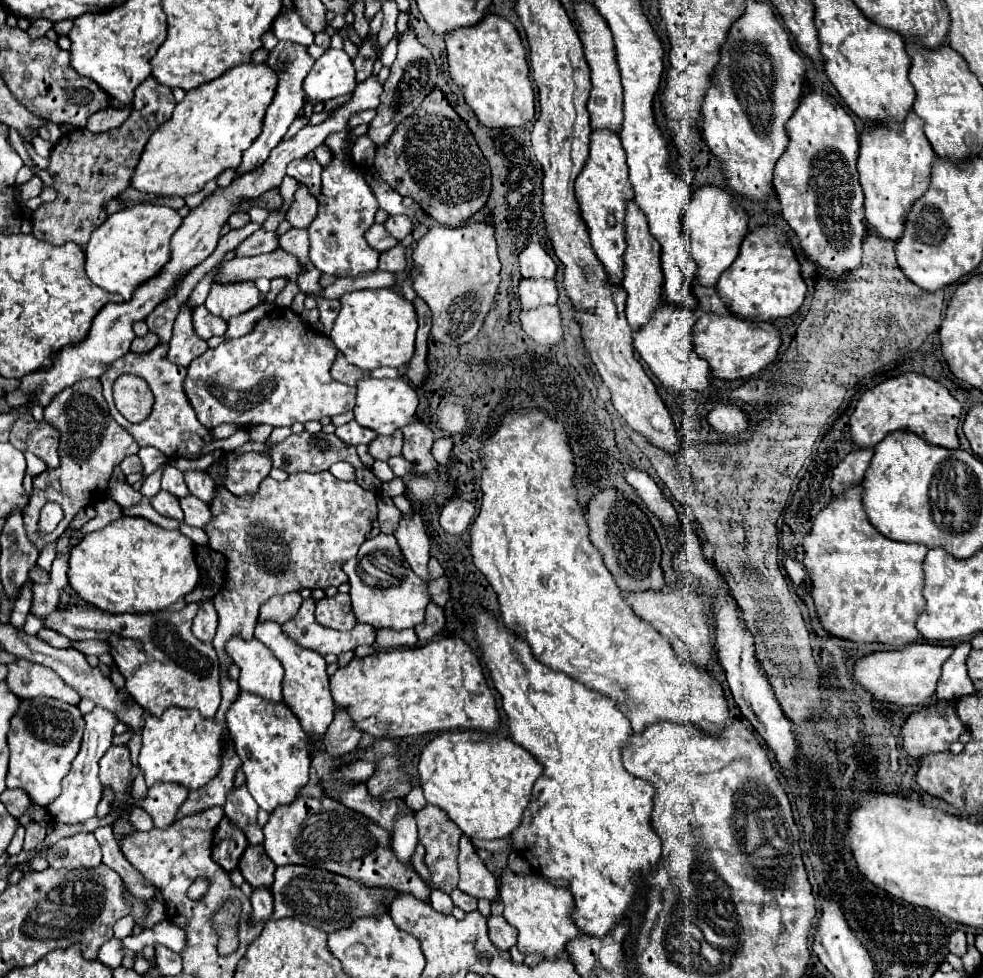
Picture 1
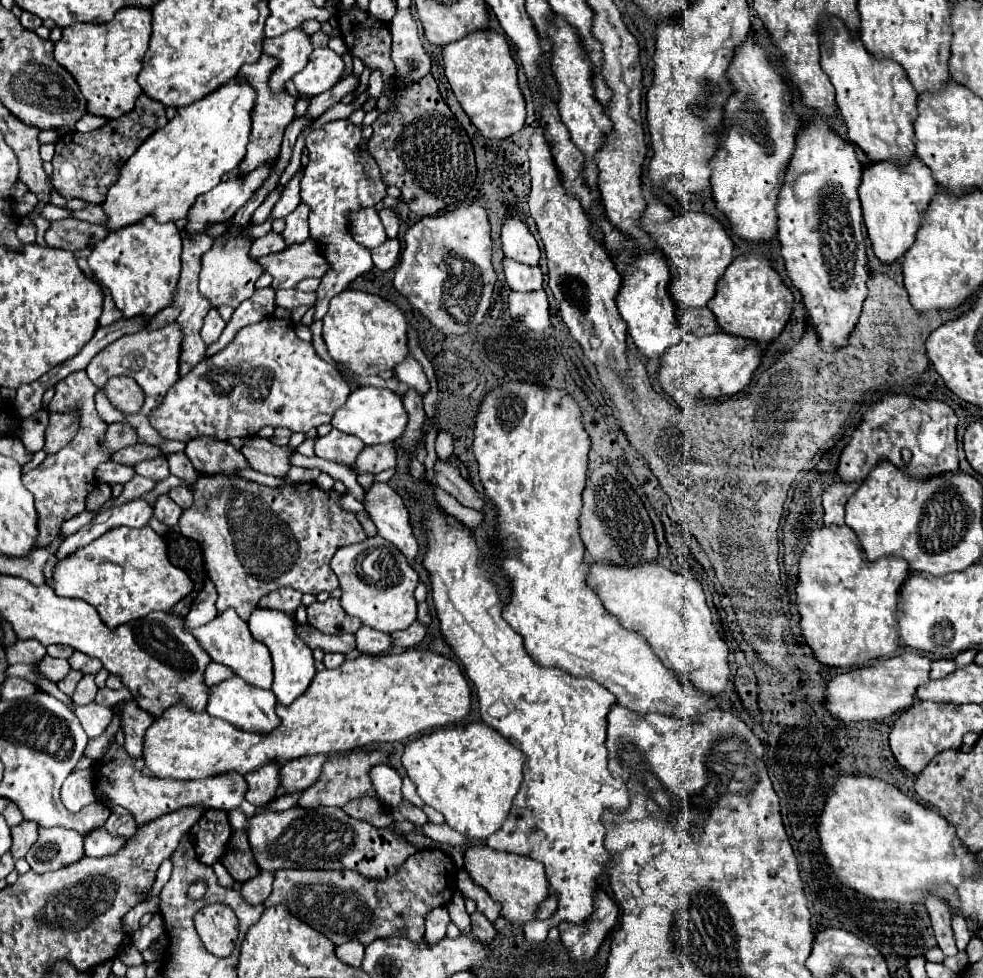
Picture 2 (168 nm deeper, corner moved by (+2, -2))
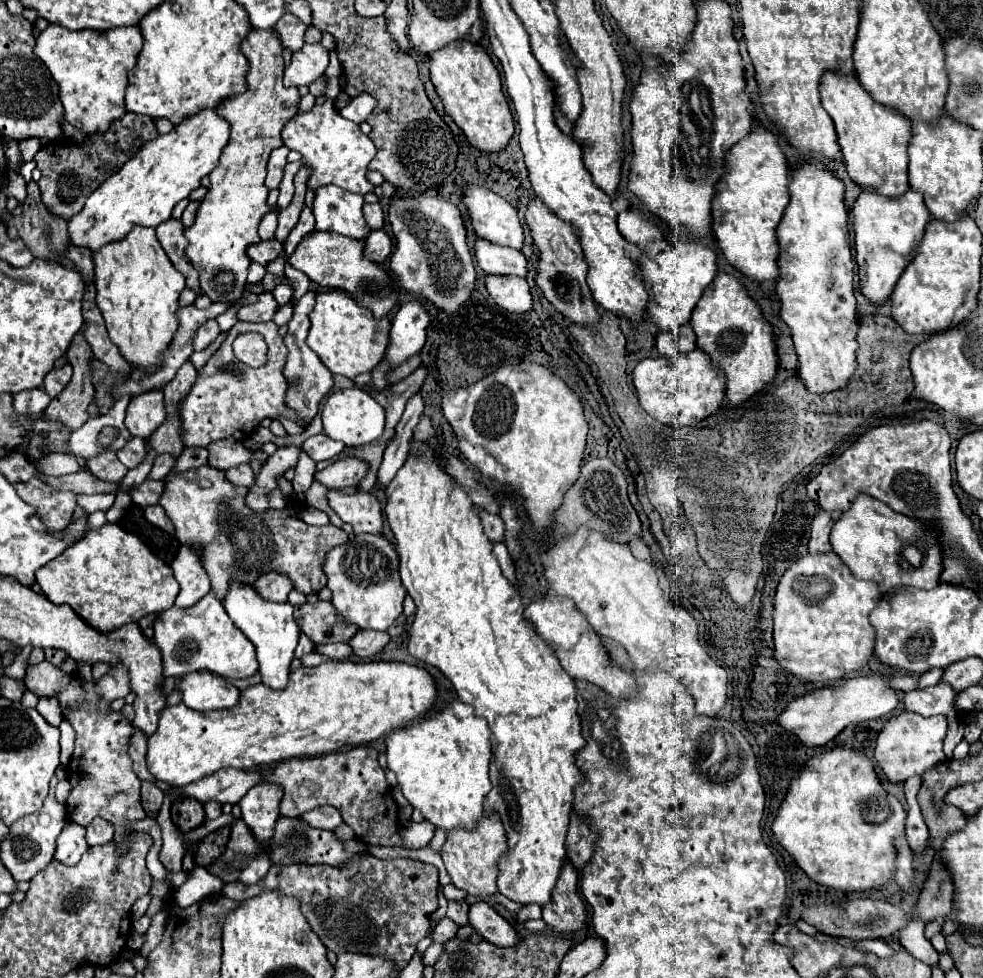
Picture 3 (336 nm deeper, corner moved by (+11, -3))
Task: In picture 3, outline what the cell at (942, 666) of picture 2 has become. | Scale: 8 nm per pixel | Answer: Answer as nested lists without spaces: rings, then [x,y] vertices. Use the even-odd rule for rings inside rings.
[[[896,675],[896,677],[892,677],[892,681],[890,681],[890,687],[892,689],[900,689],[900,693],[906,693],[906,691],[912,691],[914,687],[916,687],[916,683],[918,683],[918,677],[912,677],[912,675]]]

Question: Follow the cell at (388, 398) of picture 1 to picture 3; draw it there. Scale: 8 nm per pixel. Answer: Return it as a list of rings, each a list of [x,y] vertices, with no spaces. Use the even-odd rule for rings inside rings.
[[[358,387],[336,389],[328,395],[324,409],[322,409],[322,425],[324,433],[336,441],[342,441],[348,447],[364,445],[378,439],[384,431],[384,409],[364,391]]]

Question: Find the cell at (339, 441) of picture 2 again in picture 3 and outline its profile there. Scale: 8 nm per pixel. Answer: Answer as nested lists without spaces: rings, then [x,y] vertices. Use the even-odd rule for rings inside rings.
[[[320,433],[320,435],[308,437],[304,441],[302,449],[310,459],[314,459],[318,463],[318,461],[326,461],[326,459],[332,459],[334,455],[338,455],[344,449],[344,445],[340,445],[340,441],[332,441],[328,435]]]

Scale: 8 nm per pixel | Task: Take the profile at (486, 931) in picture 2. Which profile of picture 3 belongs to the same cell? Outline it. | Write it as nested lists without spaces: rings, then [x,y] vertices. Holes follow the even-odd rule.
[[[448,901],[446,915],[456,925],[468,925],[468,903],[466,901]]]

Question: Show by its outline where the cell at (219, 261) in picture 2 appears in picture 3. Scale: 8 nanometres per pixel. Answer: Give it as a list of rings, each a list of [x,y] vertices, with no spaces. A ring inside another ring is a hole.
[[[274,27],[250,29],[248,37],[242,41],[242,53],[250,61],[250,71],[246,75],[248,91],[226,99],[216,109],[216,113],[230,123],[230,141],[224,147],[216,169],[208,175],[210,187],[206,197],[200,201],[192,227],[184,231],[190,241],[186,249],[188,257],[200,273],[200,289],[212,301],[234,301],[242,297],[250,265],[246,249],[260,241],[260,219],[270,211],[278,211],[278,207],[270,207],[266,203],[266,163],[270,153],[282,147],[280,131],[284,121],[294,117],[300,105],[298,89],[282,85],[282,43]]]

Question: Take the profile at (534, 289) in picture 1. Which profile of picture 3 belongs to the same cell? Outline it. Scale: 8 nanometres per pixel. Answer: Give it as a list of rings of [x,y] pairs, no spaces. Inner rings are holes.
[[[476,237],[474,255],[486,273],[514,273],[518,277],[526,277],[526,259],[518,249]]]

